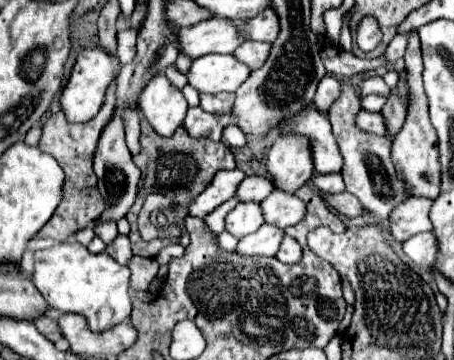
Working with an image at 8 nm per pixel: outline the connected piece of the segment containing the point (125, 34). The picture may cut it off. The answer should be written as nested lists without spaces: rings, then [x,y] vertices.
[[[125,29],[125,31],[117,33],[117,51],[115,51],[115,55],[119,57],[121,65],[129,63],[135,57],[135,39],[137,39],[135,29]]]

